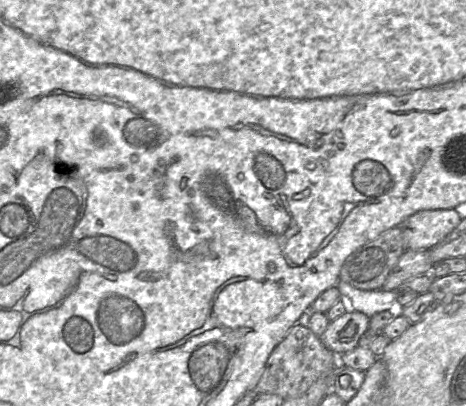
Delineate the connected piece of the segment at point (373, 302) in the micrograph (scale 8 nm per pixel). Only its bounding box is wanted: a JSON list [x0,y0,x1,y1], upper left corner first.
[337,280,397,318]

